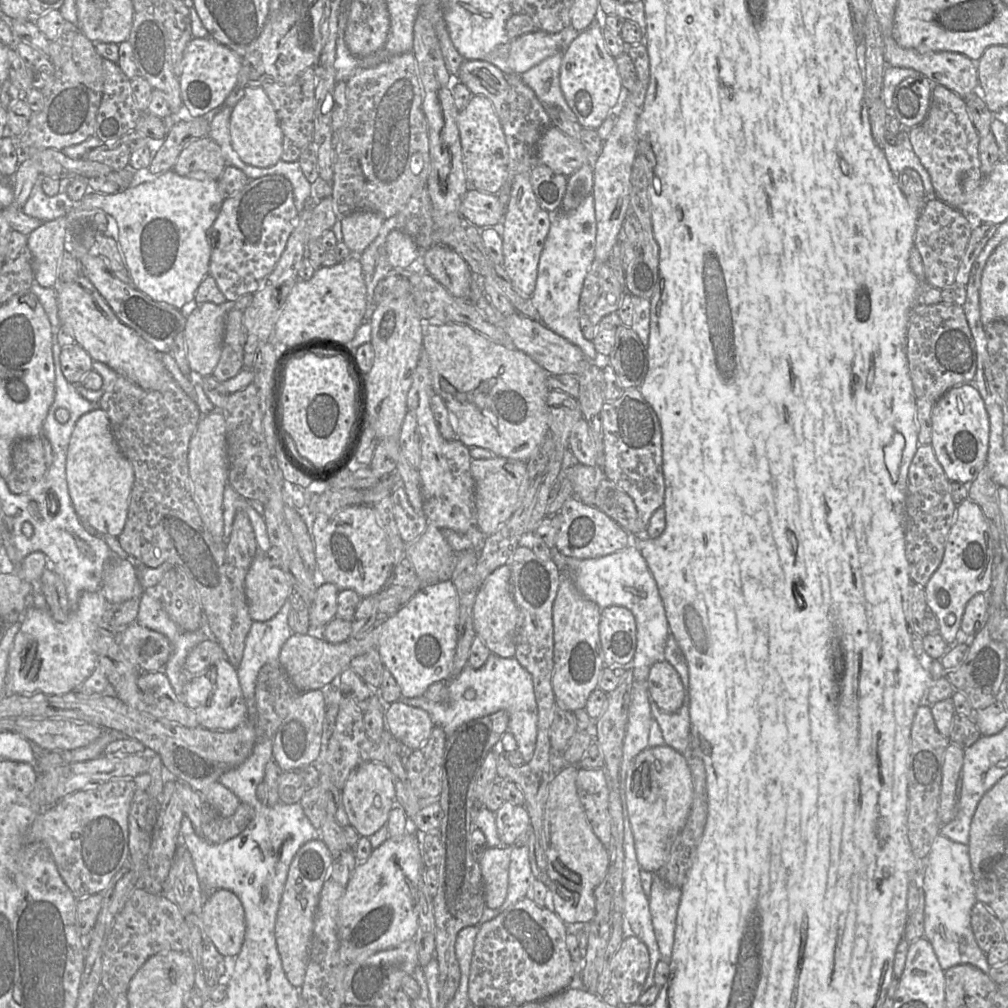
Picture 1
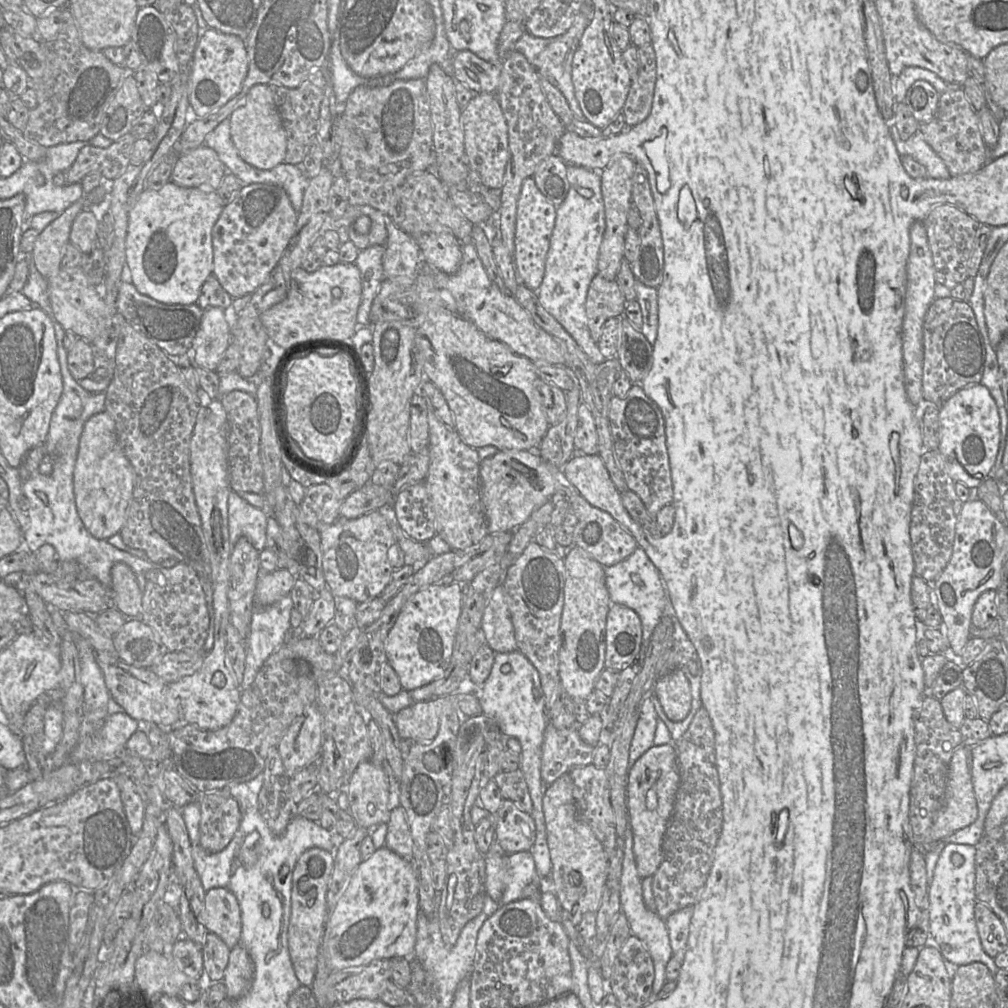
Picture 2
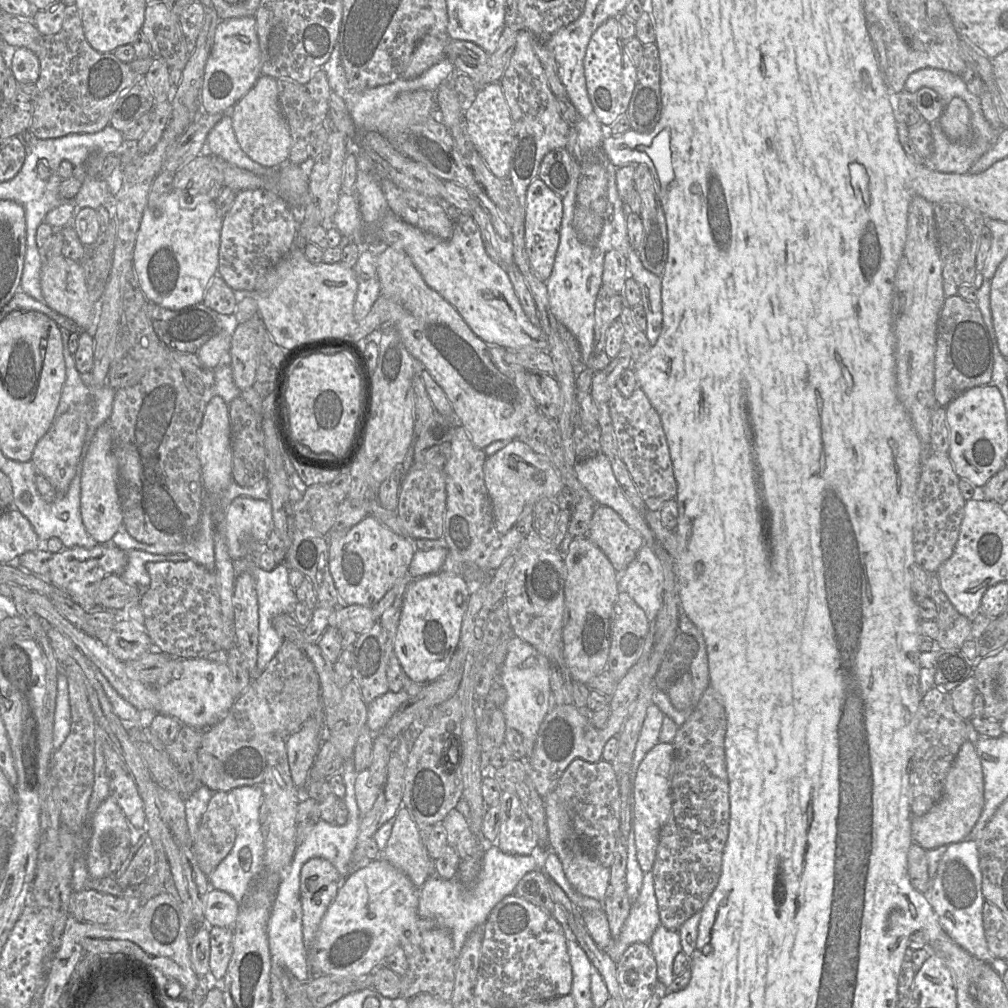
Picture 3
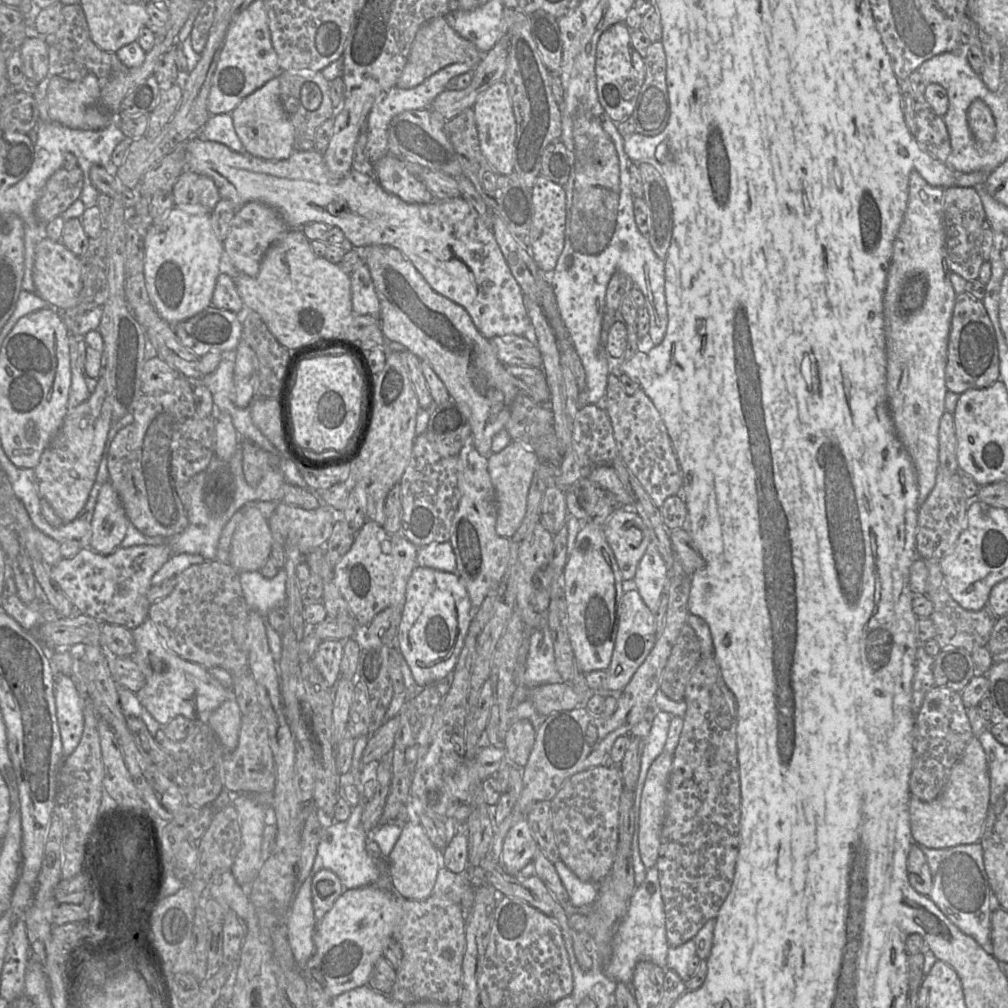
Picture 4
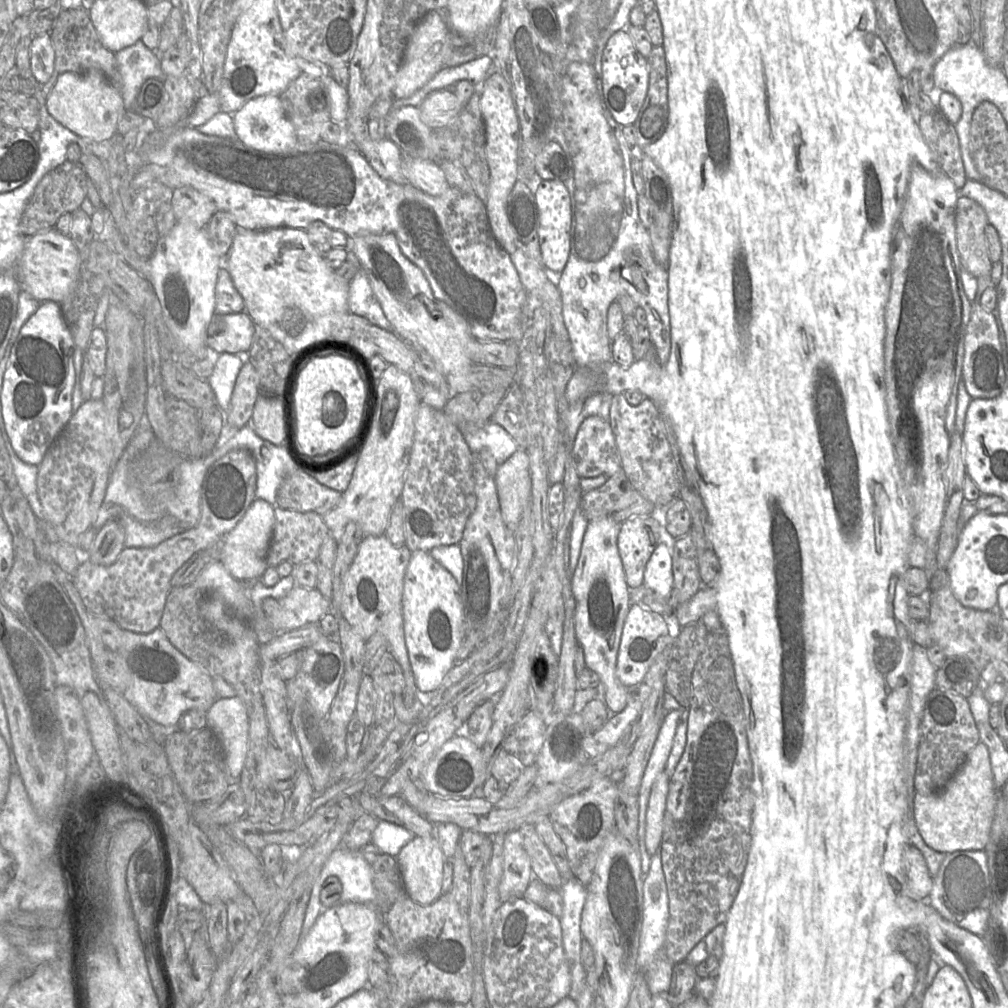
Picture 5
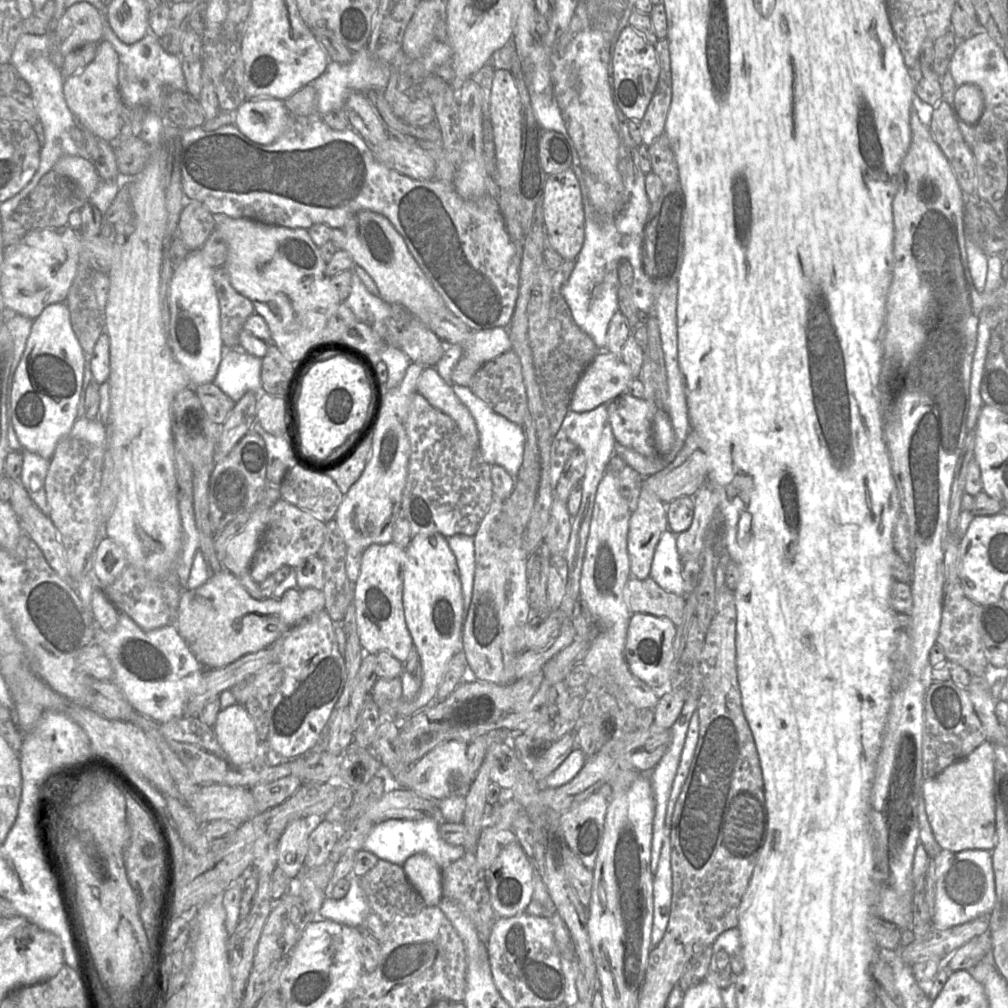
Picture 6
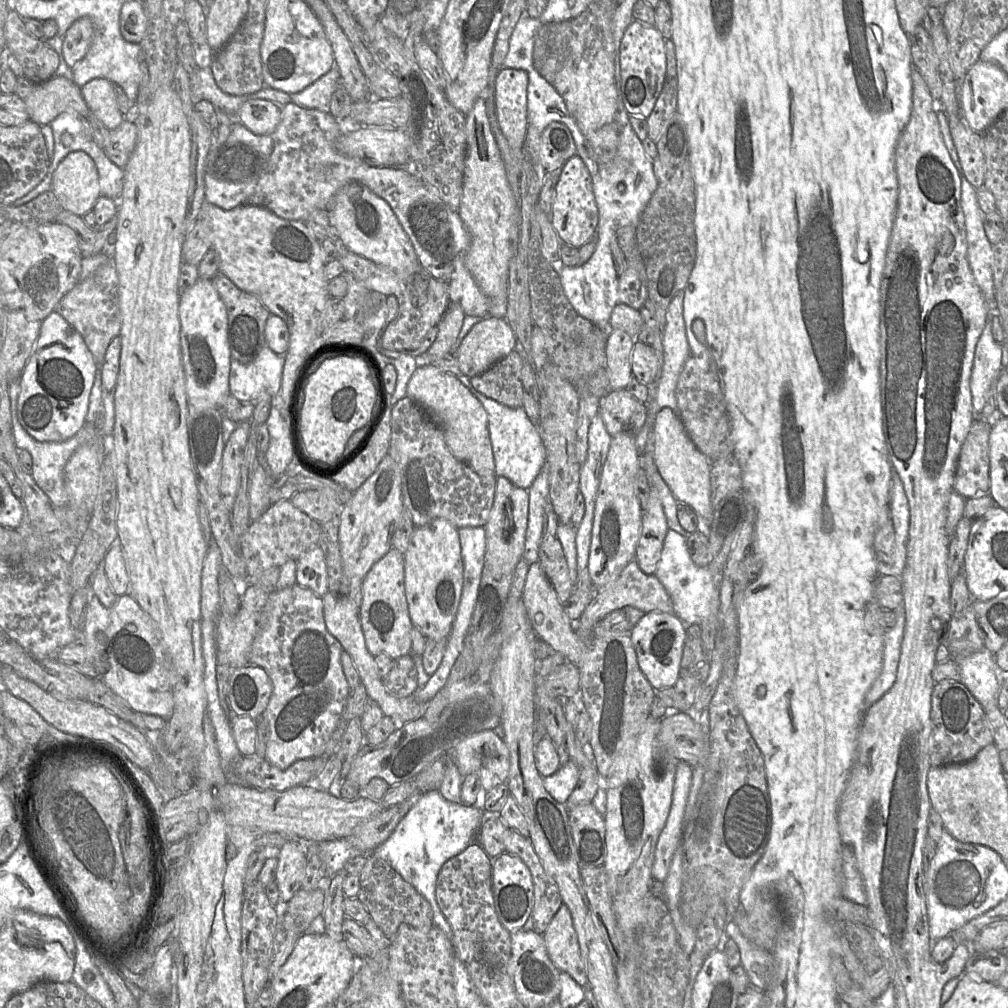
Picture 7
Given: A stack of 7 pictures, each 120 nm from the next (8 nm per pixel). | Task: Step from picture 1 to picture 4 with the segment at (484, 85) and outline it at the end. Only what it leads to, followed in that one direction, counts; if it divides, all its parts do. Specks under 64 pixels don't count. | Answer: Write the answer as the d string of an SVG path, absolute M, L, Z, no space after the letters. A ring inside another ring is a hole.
M435 17L422 25L417 31L396 87L402 89L413 88L438 70L453 63L464 63L475 68L482 56L483 53L472 42L460 37L450 27L445 17Z

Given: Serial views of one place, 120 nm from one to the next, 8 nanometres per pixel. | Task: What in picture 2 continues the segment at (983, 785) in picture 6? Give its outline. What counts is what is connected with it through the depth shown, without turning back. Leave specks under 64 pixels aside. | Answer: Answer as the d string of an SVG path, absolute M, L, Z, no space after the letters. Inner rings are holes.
M962 745L954 751L949 764L943 805L931 827L932 843L971 825L977 815L971 778L970 747Z

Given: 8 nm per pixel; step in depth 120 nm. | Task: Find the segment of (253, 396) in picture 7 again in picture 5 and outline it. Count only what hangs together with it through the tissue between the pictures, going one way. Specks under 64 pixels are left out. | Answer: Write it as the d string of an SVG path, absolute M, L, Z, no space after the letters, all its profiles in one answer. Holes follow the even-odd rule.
M219 353L214 370L207 379L223 412L229 412L236 379L244 361L232 353Z

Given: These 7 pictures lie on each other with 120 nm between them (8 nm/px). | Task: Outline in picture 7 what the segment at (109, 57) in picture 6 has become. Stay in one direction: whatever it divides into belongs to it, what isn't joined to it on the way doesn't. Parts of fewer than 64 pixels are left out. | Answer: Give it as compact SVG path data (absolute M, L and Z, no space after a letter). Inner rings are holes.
M95 78L81 87L81 94L89 110L110 131L123 122L116 102L114 84L105 78Z

